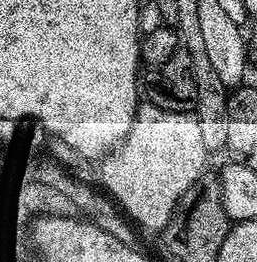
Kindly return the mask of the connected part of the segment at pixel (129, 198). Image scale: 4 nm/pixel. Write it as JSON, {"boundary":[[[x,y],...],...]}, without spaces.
{"boundary":[[[141,104],[137,107],[137,114],[133,118],[133,127],[129,135],[122,140],[121,145],[113,153],[105,155],[100,163],[100,166],[102,165],[100,185],[104,193],[108,194],[138,227],[141,225],[145,230],[161,232],[172,220],[182,196],[206,173],[205,157],[207,157],[205,141],[196,113],[171,112],[158,106]]]}

